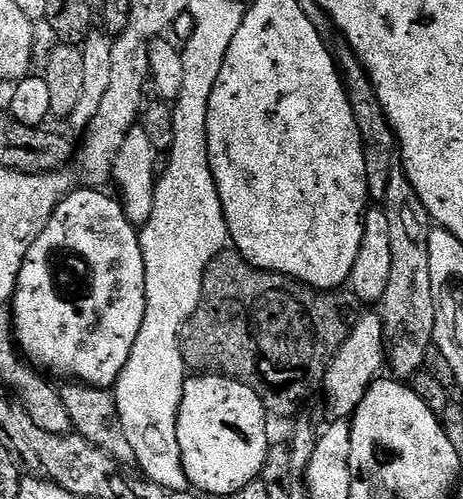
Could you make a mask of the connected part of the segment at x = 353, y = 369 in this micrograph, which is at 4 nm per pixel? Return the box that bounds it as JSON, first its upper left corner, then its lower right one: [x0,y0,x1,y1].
[322,312,386,419]

